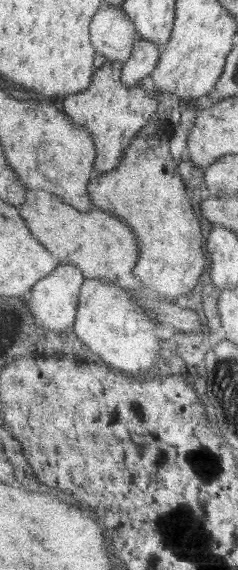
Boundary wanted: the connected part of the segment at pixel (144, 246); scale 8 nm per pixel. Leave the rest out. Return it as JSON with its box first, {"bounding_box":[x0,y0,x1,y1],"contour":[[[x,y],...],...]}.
{"bounding_box":[89,118,207,301],"contour":[[[151,118],[126,148],[119,166],[93,178],[89,186],[91,198],[99,208],[119,214],[123,220],[131,216],[129,224],[138,234],[139,260],[133,274],[106,279],[122,288],[142,284],[147,290],[155,291],[153,294],[157,301],[163,297],[175,301],[179,294],[190,294],[207,268],[201,220],[195,214],[195,208],[187,196],[186,182],[181,178],[169,148],[173,130],[170,124]]]}

